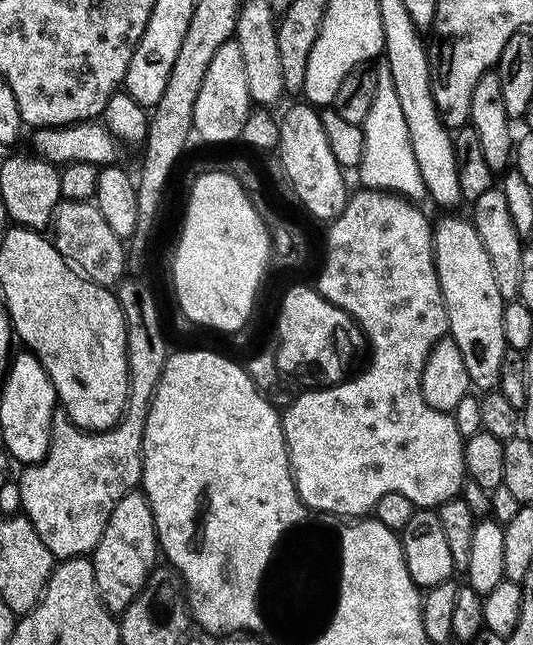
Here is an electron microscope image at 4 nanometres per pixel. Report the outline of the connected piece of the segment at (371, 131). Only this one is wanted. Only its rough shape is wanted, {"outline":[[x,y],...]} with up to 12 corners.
{"outline":[[386,66],[362,127],[361,185],[423,201]]}

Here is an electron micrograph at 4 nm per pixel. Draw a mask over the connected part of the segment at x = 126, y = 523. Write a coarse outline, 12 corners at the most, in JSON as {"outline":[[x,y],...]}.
{"outline":[[127,492],[90,554],[100,601],[123,614],[157,567],[150,502]]}

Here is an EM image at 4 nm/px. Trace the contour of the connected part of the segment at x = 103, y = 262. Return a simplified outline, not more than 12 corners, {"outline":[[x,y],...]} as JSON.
{"outline":[[61,199],[50,239],[90,282],[125,275],[125,241],[92,200]]}

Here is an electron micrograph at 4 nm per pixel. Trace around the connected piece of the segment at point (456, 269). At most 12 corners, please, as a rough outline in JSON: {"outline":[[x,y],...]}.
{"outline":[[471,219],[432,230],[447,335],[499,389],[506,302]]}

